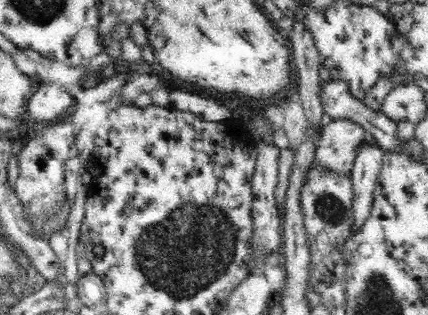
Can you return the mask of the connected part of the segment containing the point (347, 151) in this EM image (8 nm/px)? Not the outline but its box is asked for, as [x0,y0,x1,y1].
[314,123,382,174]

